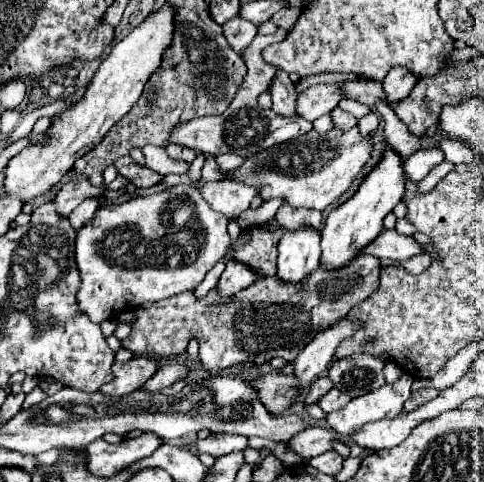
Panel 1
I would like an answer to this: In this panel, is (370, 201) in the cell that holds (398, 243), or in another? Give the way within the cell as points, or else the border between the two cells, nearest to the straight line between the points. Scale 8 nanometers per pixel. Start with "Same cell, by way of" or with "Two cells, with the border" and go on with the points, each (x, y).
Two cells, with the border (363, 253), (364, 248), (366, 248), (368, 244), (371, 244), (385, 229)

